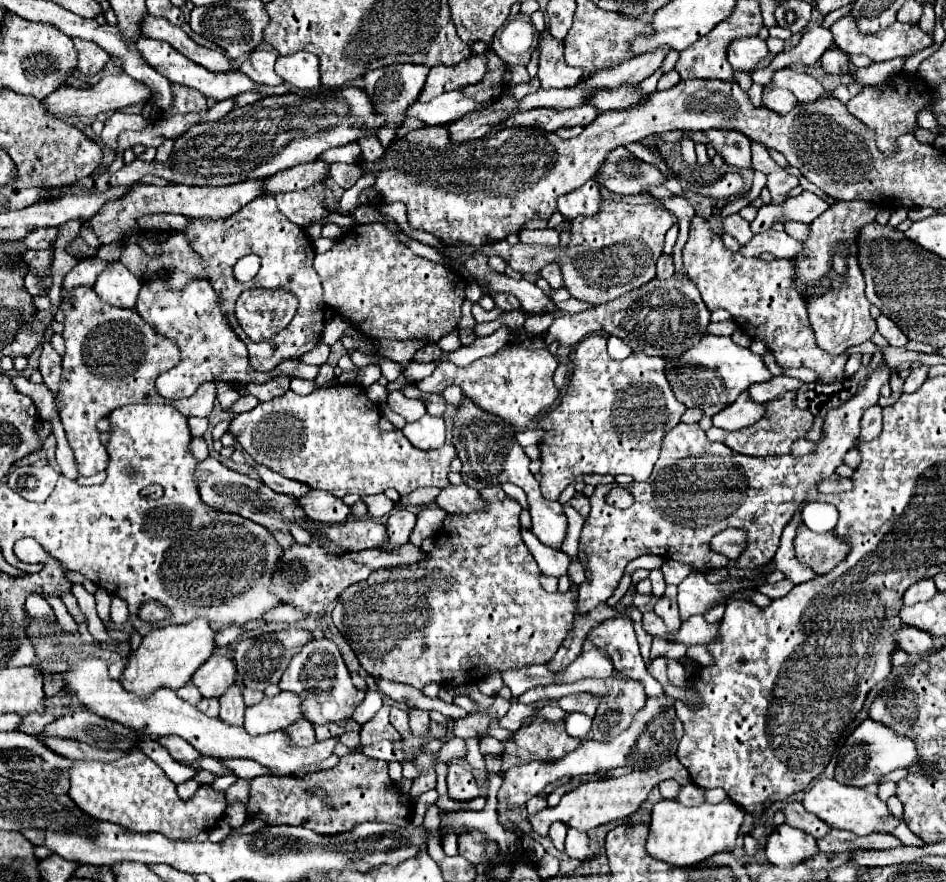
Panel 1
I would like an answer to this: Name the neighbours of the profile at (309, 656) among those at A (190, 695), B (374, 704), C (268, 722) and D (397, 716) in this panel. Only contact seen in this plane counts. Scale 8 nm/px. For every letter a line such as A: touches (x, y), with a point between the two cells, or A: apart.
A: apart
B: touches (357, 704)
C: touches (299, 697)
D: apart

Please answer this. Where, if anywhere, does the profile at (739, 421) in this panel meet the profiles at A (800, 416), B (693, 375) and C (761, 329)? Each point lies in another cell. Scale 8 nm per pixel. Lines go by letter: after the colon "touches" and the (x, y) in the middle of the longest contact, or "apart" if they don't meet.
A: touches (743, 426)
B: touches (729, 404)
C: apart

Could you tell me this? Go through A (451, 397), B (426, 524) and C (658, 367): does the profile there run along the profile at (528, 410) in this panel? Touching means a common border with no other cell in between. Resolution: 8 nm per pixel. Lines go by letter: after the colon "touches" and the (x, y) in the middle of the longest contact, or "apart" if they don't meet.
A: touches (456, 386)
B: apart
C: touches (542, 414)

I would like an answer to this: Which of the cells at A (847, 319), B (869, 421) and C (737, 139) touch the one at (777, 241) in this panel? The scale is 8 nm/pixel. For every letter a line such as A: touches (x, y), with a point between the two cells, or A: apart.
A: touches (803, 251)
B: apart
C: apart

